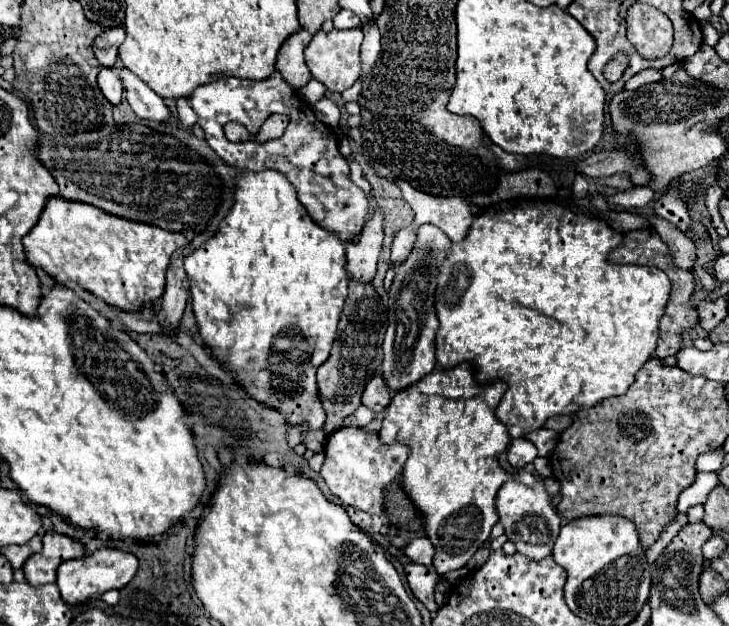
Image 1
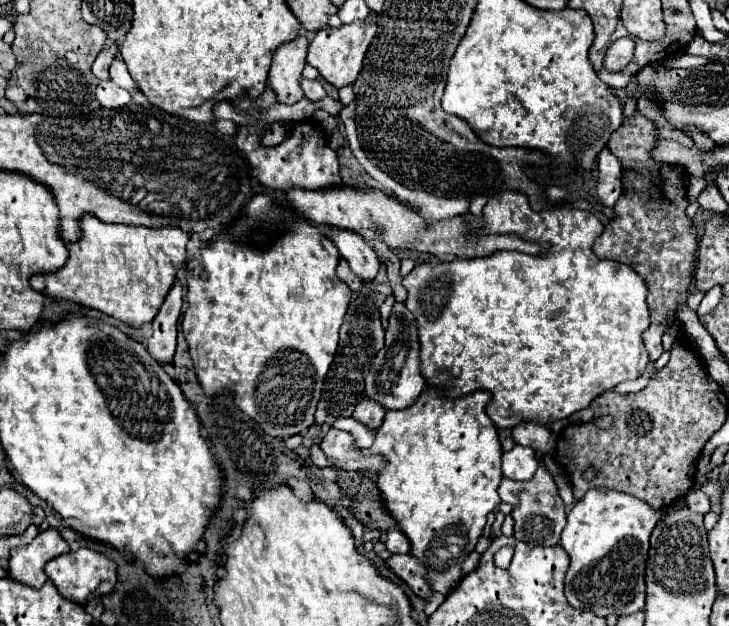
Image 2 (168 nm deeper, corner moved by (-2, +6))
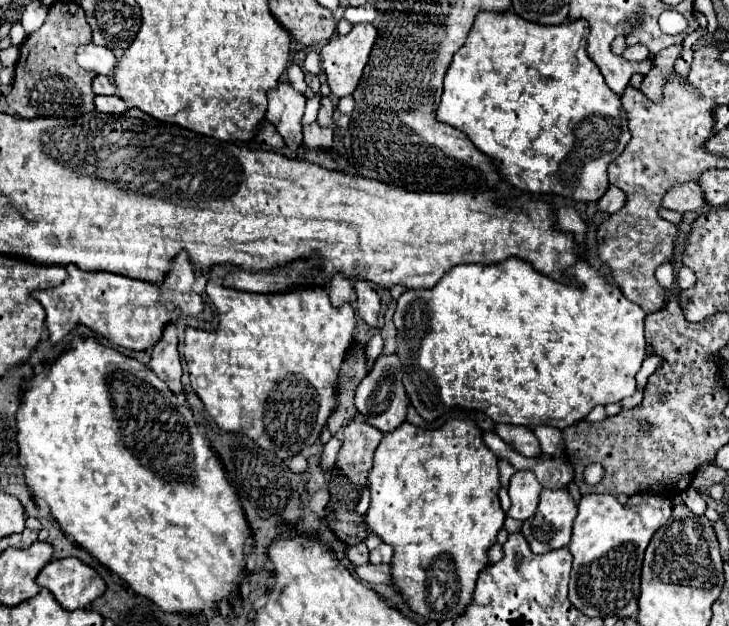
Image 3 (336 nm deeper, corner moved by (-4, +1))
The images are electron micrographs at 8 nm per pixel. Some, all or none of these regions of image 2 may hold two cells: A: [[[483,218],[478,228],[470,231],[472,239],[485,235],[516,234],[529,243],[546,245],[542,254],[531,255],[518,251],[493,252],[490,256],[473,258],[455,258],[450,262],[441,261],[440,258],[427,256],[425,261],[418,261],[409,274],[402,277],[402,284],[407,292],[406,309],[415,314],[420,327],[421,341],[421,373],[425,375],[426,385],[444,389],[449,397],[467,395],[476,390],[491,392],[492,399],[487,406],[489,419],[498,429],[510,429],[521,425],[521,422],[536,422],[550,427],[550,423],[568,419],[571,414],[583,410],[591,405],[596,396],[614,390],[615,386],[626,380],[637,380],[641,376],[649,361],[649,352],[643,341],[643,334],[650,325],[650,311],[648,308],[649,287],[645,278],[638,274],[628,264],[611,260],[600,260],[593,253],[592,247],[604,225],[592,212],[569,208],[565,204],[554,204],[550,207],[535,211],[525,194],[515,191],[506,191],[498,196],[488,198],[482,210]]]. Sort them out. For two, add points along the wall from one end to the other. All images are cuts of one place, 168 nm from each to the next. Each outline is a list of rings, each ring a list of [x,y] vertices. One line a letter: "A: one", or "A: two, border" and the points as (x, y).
A: one

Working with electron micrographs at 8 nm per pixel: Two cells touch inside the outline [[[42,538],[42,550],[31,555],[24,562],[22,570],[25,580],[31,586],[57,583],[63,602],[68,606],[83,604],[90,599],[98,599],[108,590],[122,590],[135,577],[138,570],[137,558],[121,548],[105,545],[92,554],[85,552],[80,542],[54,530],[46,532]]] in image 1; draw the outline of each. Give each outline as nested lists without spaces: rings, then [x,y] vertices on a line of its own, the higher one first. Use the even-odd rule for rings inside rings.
[[[54,530],[44,535],[42,550],[27,558],[22,566],[26,582],[35,587],[56,583],[57,568],[61,563],[86,556],[82,544],[69,536]]]
[[[105,545],[92,554],[79,559],[67,560],[57,568],[56,583],[63,602],[68,606],[83,604],[90,599],[98,599],[108,590],[122,590],[135,577],[138,570],[137,558],[121,548]]]

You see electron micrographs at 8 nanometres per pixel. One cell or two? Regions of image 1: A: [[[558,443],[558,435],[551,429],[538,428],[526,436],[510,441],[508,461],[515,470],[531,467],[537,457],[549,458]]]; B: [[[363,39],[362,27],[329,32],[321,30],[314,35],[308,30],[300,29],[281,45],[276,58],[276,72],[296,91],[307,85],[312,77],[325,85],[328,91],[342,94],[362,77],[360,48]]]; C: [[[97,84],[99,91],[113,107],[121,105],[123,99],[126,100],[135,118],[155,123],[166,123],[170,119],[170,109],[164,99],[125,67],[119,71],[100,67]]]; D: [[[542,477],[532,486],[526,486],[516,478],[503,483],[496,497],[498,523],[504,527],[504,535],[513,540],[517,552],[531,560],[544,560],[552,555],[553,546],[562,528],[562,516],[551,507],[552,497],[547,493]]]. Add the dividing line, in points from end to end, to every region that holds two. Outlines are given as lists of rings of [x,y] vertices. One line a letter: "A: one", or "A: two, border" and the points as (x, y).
A: two, border (522, 438), (524, 437), (533, 445), (537, 456)
B: two, border (312, 35), (303, 50), (304, 64), (311, 76)
C: two, border (118, 71), (117, 77), (122, 85), (124, 98)
D: one

